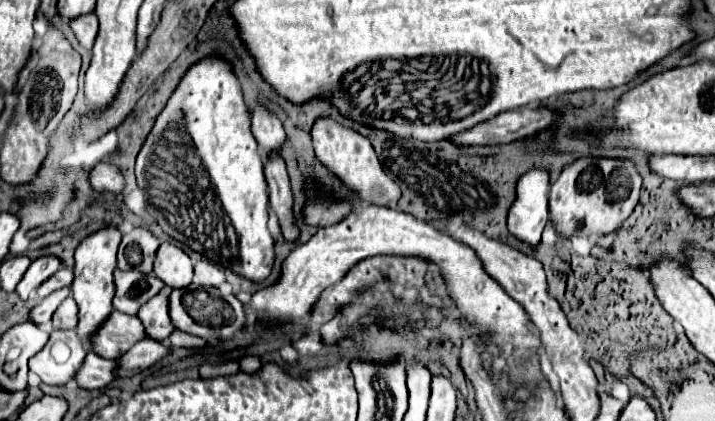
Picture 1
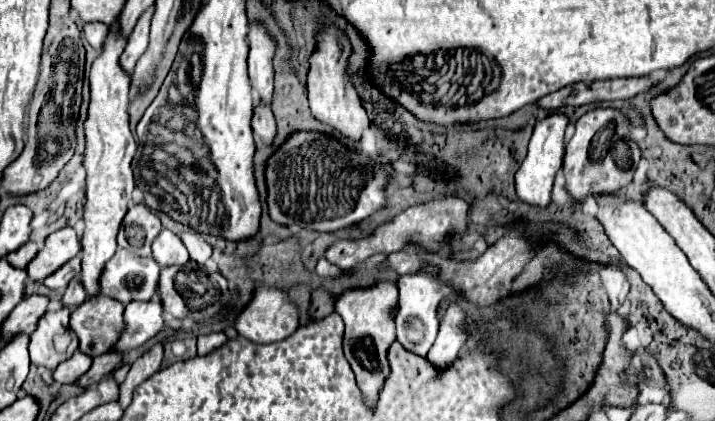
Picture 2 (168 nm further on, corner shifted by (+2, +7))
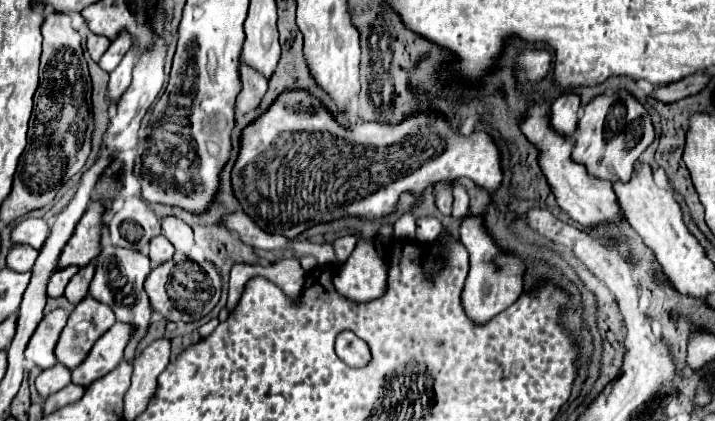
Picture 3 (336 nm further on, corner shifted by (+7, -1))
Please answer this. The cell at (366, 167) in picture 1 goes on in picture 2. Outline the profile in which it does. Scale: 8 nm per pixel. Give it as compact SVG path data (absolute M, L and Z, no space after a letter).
M327 26L323 30L323 34L319 36L317 50L309 58L311 68L309 68L309 76L307 76L307 90L309 90L309 106L311 106L313 116L319 122L335 128L345 138L357 142L357 140L361 140L363 132L369 128L369 118L361 106L357 90L351 86L349 76L345 72L349 52L351 52L349 46L343 48L335 36L335 30Z

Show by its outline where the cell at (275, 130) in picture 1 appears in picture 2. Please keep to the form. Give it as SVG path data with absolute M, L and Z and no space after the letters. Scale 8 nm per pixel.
M253 26L249 30L249 78L255 90L255 96L261 104L271 104L273 96L273 66L271 58L275 54L275 44L267 38L263 28Z

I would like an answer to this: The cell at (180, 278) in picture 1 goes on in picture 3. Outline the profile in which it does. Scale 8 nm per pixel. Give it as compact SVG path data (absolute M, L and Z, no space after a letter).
M160 234L154 240L150 240L150 260L152 260L152 266L164 264L172 256L174 256L174 246L166 240L166 236Z

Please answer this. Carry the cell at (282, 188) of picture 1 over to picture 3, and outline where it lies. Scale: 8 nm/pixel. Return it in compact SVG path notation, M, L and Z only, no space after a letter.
M240 62L238 72L240 72L240 80L242 80L242 92L238 94L236 110L246 114L246 112L254 110L258 106L258 102L262 100L268 80L258 70L246 66L246 62Z

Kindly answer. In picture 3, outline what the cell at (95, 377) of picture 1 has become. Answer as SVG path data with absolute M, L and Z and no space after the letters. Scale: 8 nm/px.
M54 364L52 368L42 370L40 376L36 378L36 390L42 398L48 398L50 394L62 390L68 384L70 384L70 370L64 368L62 364Z

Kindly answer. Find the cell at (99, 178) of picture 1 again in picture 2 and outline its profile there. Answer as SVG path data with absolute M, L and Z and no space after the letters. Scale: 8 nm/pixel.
M119 22L110 26L110 33L103 44L101 54L91 64L89 72L89 112L87 120L83 124L85 130L85 172L87 172L87 202L85 202L85 214L83 214L83 234L81 234L81 272L77 280L83 284L89 298L99 294L99 276L103 274L103 268L107 260L117 250L117 232L121 226L123 216L127 214L131 192L135 188L133 170L131 170L131 158L137 150L137 144L133 140L133 134L129 130L129 116L127 116L127 104L129 104L129 88L131 88L131 76L119 68L119 58L125 50L127 38L119 32Z

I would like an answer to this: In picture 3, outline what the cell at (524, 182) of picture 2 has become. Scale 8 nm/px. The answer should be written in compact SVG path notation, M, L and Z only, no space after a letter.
M574 92L560 94L552 104L552 124L562 132L564 136L572 136L578 124L578 108L580 108L580 96Z

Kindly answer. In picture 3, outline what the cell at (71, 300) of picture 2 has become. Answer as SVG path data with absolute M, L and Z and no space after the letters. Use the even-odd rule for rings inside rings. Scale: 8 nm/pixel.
M88 264L88 266L80 268L80 270L78 270L78 274L74 274L74 276L72 276L72 280L68 282L64 296L66 296L72 304L78 304L80 300L84 300L84 298L86 298L86 294L88 294L88 286L90 286L92 276L94 276L94 268L96 268L94 264ZM88 270L92 270L92 274L90 274Z

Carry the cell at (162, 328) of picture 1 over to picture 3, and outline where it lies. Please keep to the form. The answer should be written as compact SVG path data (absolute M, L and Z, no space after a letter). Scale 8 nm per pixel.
M116 322L90 350L90 356L72 372L72 384L88 386L122 362L122 352L130 340L132 328Z

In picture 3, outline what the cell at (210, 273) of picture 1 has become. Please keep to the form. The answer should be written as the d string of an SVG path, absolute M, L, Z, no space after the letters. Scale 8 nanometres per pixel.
M164 216L162 218L162 234L174 244L174 248L182 254L190 254L190 246L192 246L192 228L176 218L176 216Z

